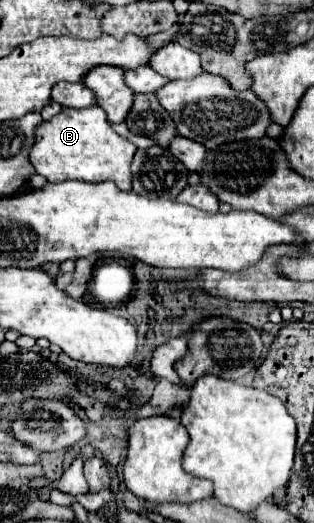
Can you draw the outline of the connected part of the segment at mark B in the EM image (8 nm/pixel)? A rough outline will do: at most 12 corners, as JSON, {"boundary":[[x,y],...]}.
{"boundary":[[101,107],[63,109],[29,161],[49,183],[131,191],[137,147]]}

